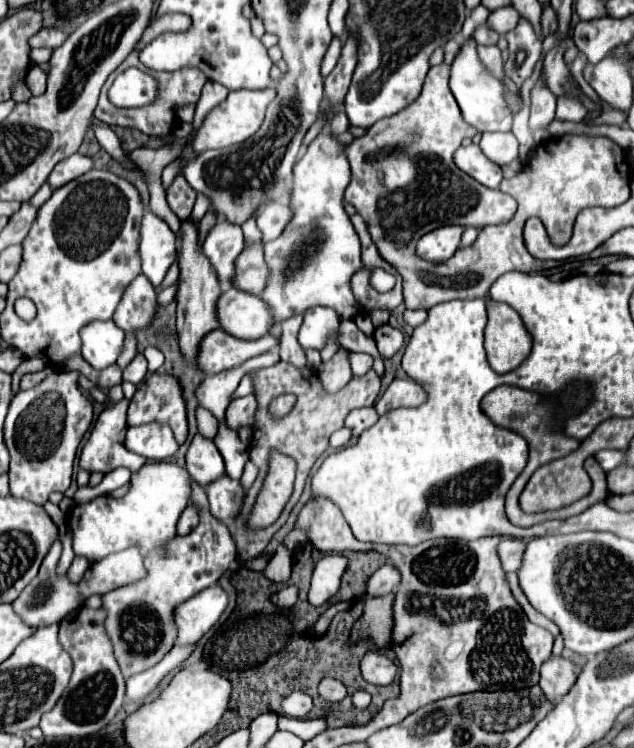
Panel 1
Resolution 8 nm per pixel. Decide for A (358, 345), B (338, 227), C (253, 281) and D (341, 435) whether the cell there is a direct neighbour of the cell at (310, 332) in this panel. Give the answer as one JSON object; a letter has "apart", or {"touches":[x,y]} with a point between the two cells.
{"A":{"touches":[339,326]},"B":{"touches":[325,306]},"C":"apart","D":"apart"}

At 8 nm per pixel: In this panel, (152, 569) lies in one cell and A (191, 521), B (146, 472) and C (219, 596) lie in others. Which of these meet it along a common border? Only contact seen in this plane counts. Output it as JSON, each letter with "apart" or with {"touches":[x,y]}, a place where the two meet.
{"A":{"touches":[195,525]},"B":{"touches":[190,491]},"C":{"touches":[181,603]}}

